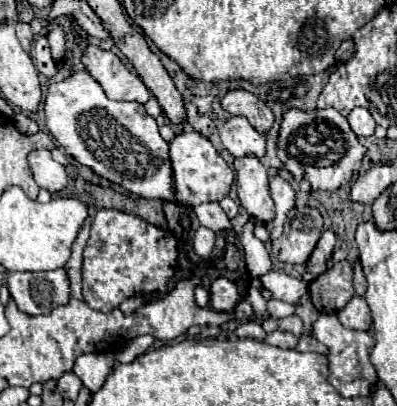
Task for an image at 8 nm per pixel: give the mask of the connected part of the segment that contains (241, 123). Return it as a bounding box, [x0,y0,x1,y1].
[220,116,266,158]

